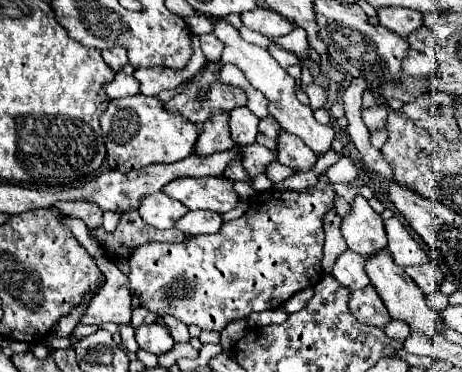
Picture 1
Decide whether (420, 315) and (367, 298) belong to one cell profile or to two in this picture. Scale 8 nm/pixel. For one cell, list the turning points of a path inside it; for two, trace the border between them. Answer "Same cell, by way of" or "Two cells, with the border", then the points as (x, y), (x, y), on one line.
Two cells, with the border (370, 283), (372, 287), (375, 287), (380, 299), (383, 300), (384, 307), (387, 307), (388, 315), (391, 315), (392, 319)

